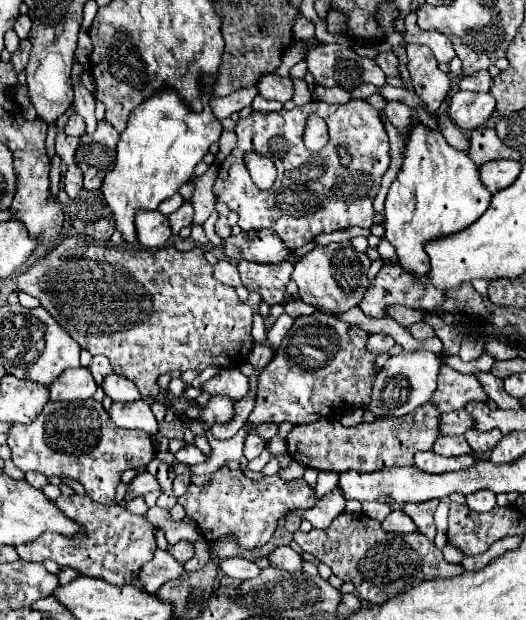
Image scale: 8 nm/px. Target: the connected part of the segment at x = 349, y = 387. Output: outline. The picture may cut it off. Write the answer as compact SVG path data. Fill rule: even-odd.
M314 312L310 316L296 318L274 360L260 374L256 406L246 424L230 440L216 440L206 432L212 456L202 464L190 466L190 472L194 476L210 476L228 460L240 460L244 456L244 438L250 434L248 426L256 428L262 422L310 424L320 418L328 418L334 408L368 408L376 354L366 352L366 340L368 334L364 334L364 330L332 318L330 312Z

